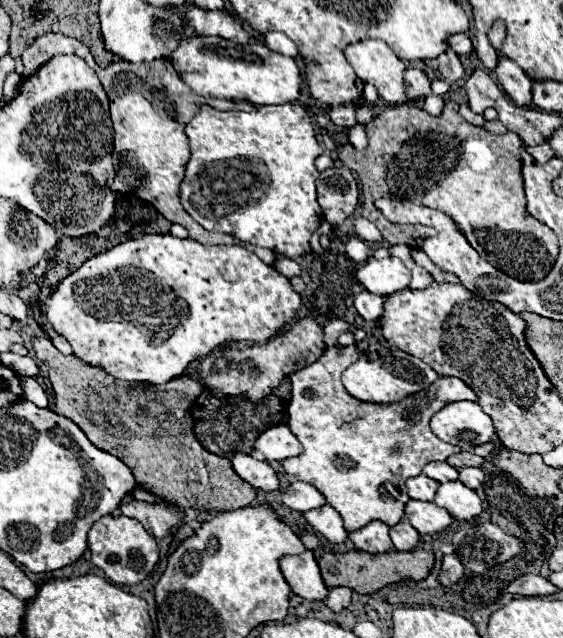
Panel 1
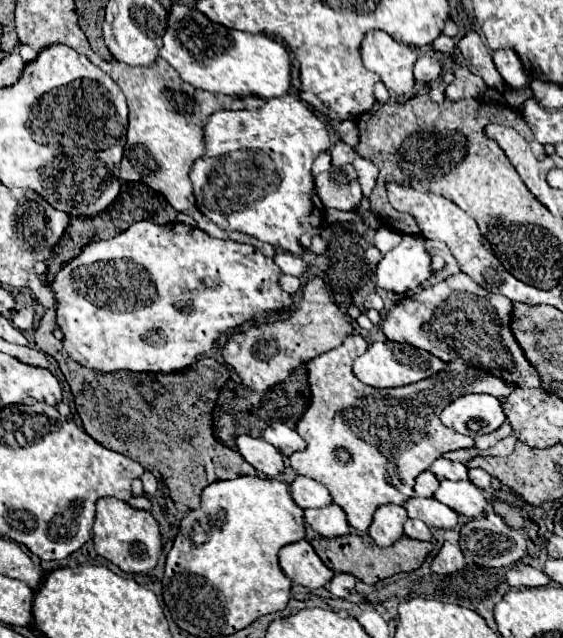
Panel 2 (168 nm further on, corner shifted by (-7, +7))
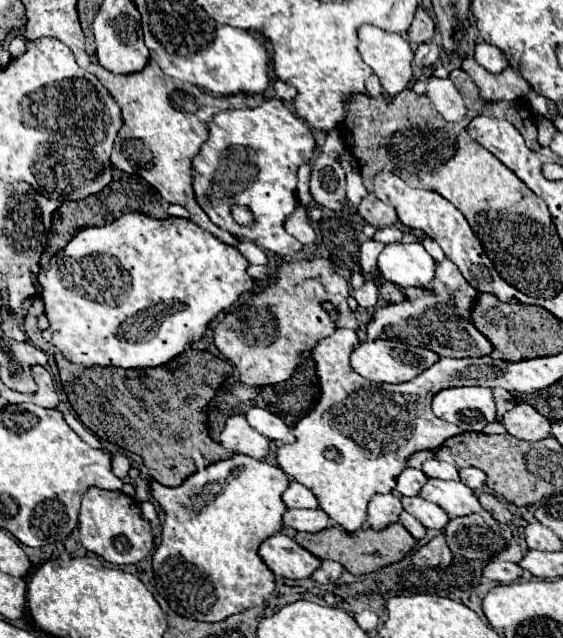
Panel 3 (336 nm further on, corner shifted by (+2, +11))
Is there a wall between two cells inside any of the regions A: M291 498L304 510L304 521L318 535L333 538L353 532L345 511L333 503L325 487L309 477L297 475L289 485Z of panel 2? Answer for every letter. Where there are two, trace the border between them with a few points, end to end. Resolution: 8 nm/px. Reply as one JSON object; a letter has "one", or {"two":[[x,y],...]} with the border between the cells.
{"A":{"two":[[332,503],[325,506],[303,509]]}}

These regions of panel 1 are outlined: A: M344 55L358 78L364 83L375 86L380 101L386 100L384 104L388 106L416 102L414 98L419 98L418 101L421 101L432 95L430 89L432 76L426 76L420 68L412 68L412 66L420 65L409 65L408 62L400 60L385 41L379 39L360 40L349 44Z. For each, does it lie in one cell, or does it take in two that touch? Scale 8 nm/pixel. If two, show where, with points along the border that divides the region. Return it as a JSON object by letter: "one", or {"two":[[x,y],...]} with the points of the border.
{"A":{"two":[[408,64],[403,73],[403,83],[405,96],[410,101]]}}

